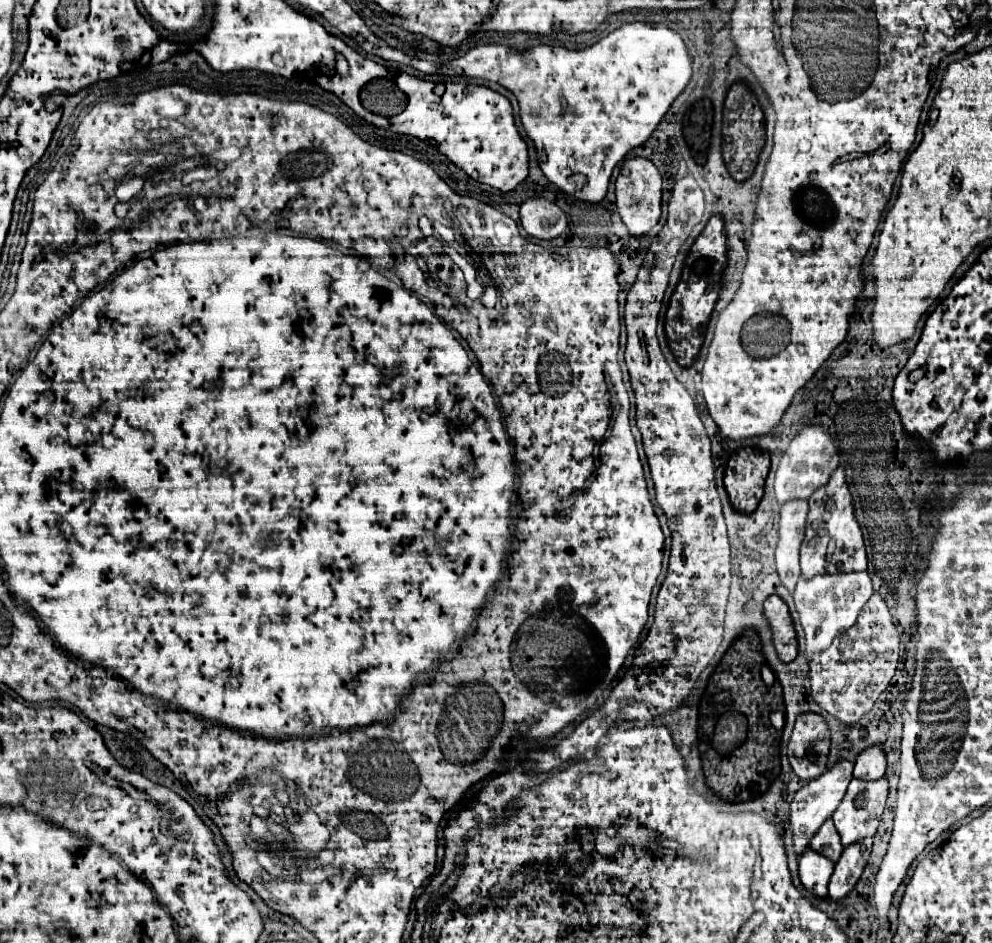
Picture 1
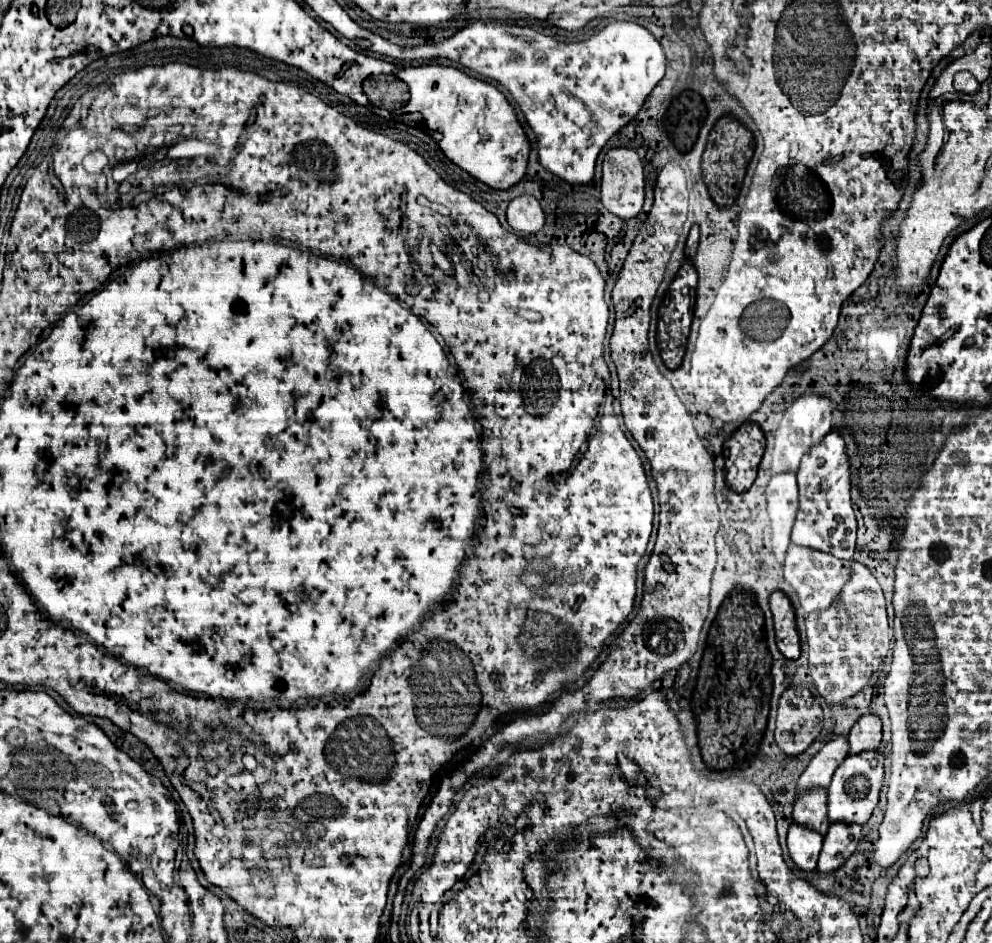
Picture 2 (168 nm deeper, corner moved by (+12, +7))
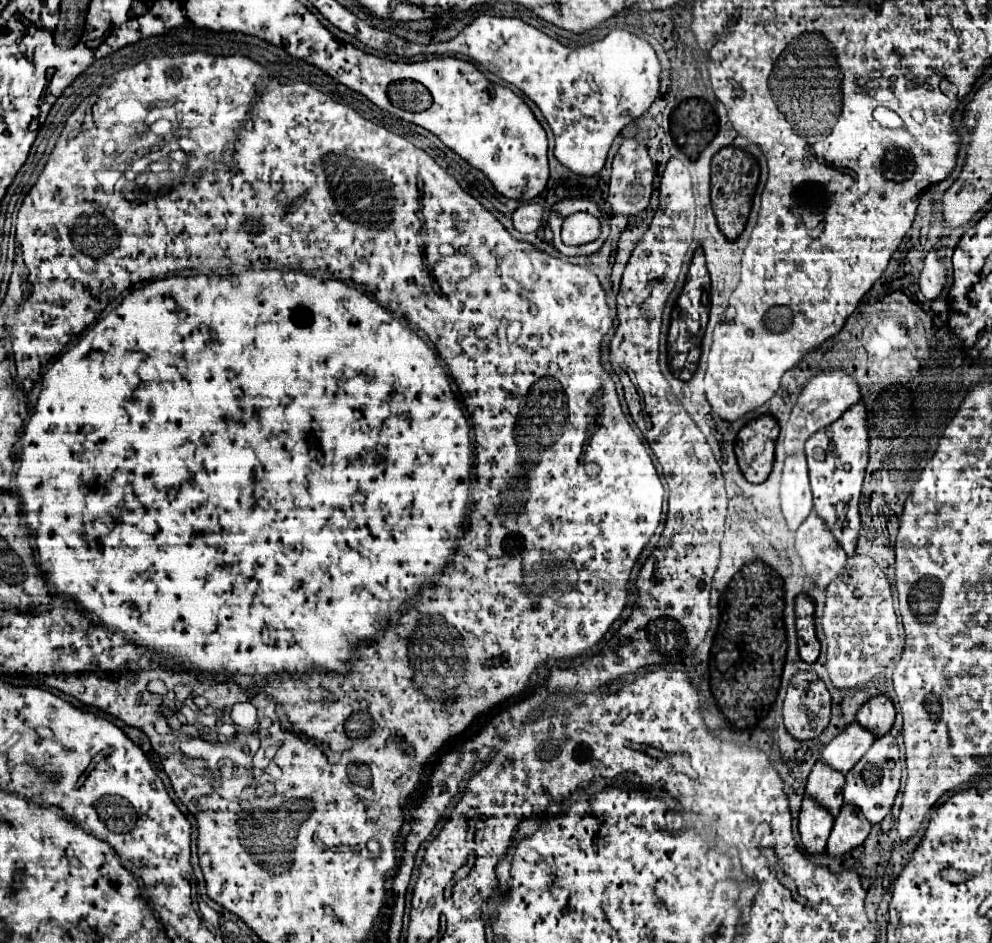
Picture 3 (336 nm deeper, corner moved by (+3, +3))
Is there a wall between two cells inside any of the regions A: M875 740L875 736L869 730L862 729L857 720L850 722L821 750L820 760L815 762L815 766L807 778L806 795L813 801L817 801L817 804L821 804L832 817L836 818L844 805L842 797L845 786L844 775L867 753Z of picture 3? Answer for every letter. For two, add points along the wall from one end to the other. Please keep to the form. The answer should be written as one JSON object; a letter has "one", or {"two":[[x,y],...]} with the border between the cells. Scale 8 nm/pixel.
{"A":{"two":[[820,761],[834,768],[843,776]]}}

